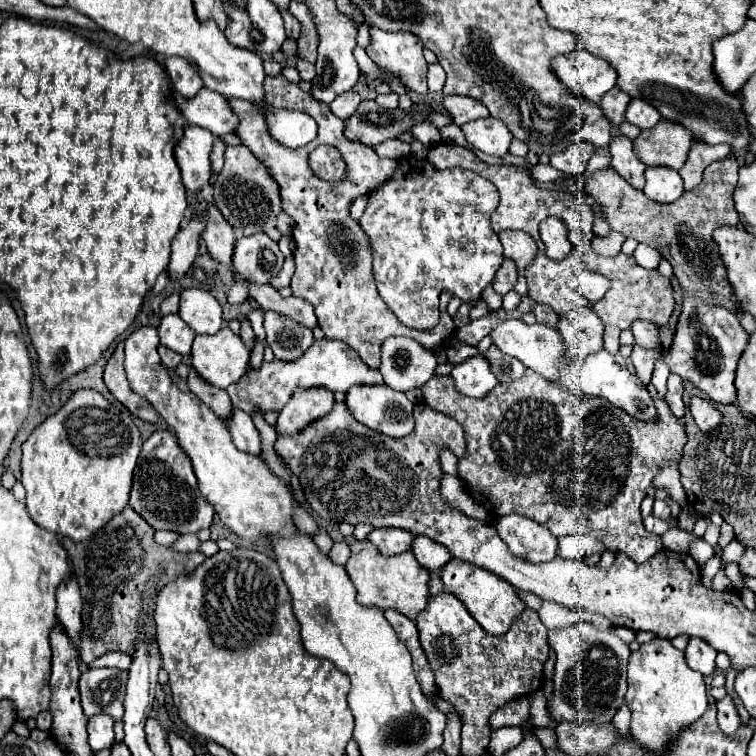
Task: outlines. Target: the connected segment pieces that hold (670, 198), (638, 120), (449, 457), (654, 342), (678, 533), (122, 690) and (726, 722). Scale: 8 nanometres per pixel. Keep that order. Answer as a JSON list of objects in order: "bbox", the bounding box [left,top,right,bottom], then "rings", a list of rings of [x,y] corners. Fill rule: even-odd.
[{"bbox":[644,166,684,204],"rings":[[[658,166],[646,168],[644,194],[648,200],[668,204],[678,200],[682,192],[684,192],[684,182],[676,170],[666,170]]]},{"bbox":[626,100,662,128],"rings":[[[632,100],[626,108],[626,120],[638,128],[650,128],[654,126],[662,116],[658,114],[658,110],[654,106],[650,106],[648,102],[642,100]]]},{"bbox":[440,450,460,476],"rings":[[[442,450],[440,454],[440,462],[442,462],[442,470],[446,474],[452,474],[452,476],[460,476],[458,470],[456,470],[456,464],[458,464],[458,458],[450,452],[450,450]]]},{"bbox":[632,320,658,348],"rings":[[[634,320],[632,332],[636,338],[636,344],[644,348],[658,348],[658,326],[646,320]]]},{"bbox":[662,528,698,552],"rings":[[[668,528],[662,536],[662,544],[666,550],[674,550],[674,552],[688,552],[688,544],[698,538],[696,534],[692,532],[684,532],[684,530],[678,530],[678,528]]]},{"bbox":[80,668,128,720],"rings":[[[88,668],[80,676],[80,698],[84,716],[108,714],[122,720],[122,698],[126,694],[128,672],[118,668]]]},{"bbox":[716,696,740,734],"rings":[[[724,696],[722,700],[716,702],[718,708],[718,724],[726,734],[734,734],[740,726],[740,716],[736,712],[736,706],[730,696]]]}]

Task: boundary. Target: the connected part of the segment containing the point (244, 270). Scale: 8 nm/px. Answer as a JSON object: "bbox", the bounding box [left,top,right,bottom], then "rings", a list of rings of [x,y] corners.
{"bbox":[232,232,284,284],"rings":[[[264,232],[254,236],[240,236],[236,240],[232,266],[246,280],[268,284],[280,272],[282,264],[284,254]]]}

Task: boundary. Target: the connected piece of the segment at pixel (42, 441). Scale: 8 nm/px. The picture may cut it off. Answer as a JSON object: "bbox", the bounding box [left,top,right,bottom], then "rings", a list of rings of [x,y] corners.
{"bbox":[22,390,140,540],"rings":[[[78,390],[70,396],[70,400],[54,414],[54,416],[48,416],[30,436],[28,440],[22,444],[22,484],[26,488],[26,506],[28,506],[28,512],[32,516],[32,520],[50,530],[50,532],[56,532],[56,534],[62,534],[62,536],[68,536],[72,540],[84,540],[88,536],[92,536],[96,530],[100,530],[102,526],[106,526],[116,514],[120,514],[126,506],[128,506],[128,498],[130,498],[130,486],[132,486],[132,470],[136,466],[136,460],[138,460],[138,454],[140,454],[140,432],[136,428],[136,424],[132,422],[132,414],[124,408],[124,406],[114,406],[110,404],[102,394],[98,394],[96,390]]]}

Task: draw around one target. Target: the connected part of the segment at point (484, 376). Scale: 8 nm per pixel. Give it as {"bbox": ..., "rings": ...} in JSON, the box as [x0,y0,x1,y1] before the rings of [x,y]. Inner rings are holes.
{"bbox":[450,354,498,398],"rings":[[[480,354],[468,358],[462,364],[456,364],[450,376],[454,376],[456,390],[472,398],[484,398],[498,384],[496,376],[490,370],[490,364]]]}

